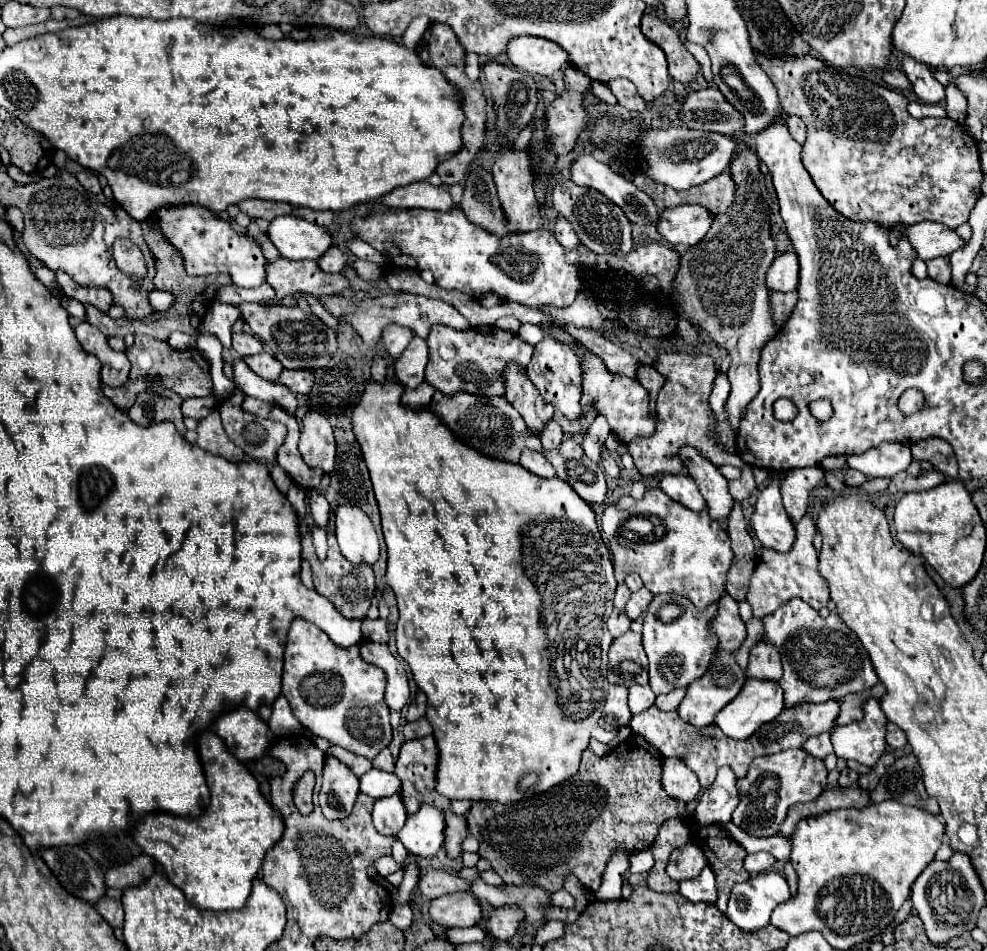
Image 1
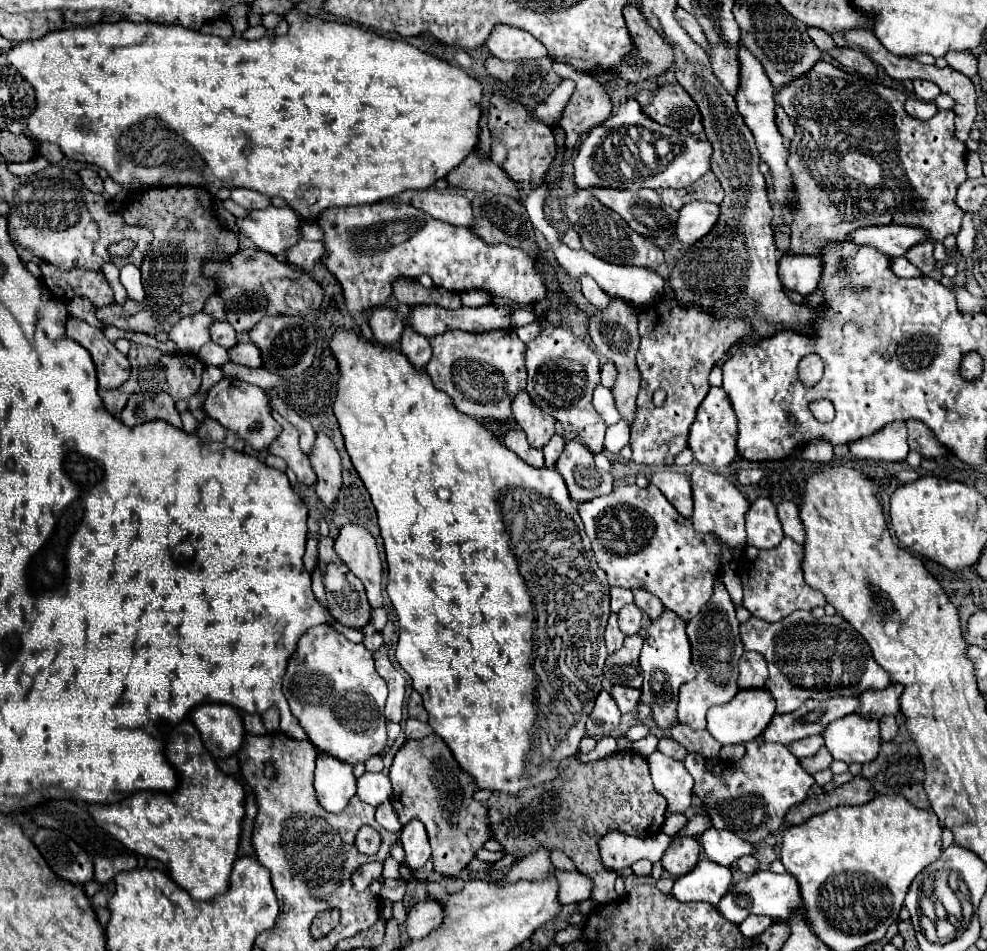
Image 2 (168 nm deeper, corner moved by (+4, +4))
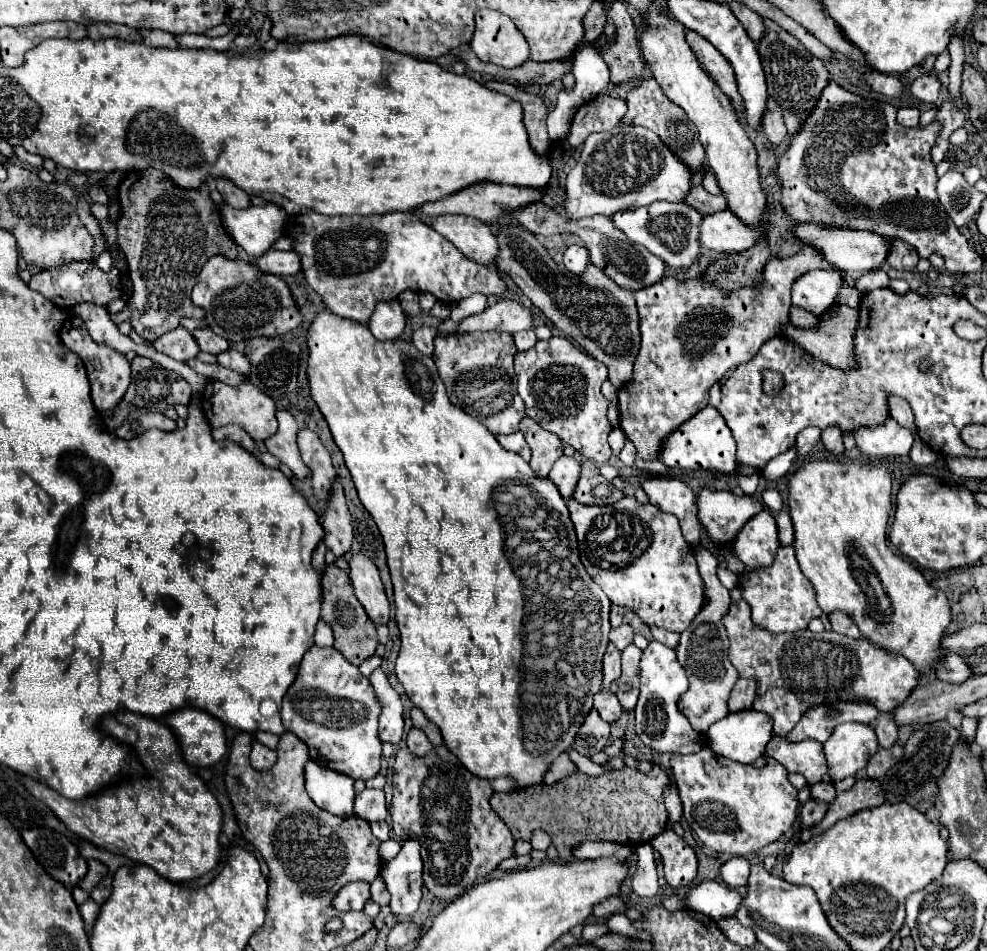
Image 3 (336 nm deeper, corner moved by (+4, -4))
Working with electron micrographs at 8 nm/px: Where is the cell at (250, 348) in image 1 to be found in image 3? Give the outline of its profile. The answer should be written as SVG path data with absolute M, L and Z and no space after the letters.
M205 328L205 330L193 330L193 336L195 336L195 340L197 340L197 344L199 344L199 348L203 352L221 354L221 352L229 350L227 340L221 338L221 336L217 336L217 334L213 334L209 328Z

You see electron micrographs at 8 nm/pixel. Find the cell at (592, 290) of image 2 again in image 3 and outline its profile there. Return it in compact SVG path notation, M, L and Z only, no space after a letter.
M569 246L563 254L563 264L573 274L583 274L589 264L589 254L583 246Z

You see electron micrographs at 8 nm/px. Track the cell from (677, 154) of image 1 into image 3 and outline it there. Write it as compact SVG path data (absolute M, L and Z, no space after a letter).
M619 122L613 130L591 134L585 140L579 162L567 174L565 212L569 218L593 214L613 216L617 210L631 210L657 200L683 202L691 190L691 182L693 172L689 166L685 166L657 134L643 126L623 126L623 122Z

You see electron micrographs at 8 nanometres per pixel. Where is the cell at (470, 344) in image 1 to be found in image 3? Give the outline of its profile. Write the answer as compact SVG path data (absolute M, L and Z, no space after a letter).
M505 332L439 334L435 338L433 360L449 400L477 418L495 436L517 432L519 420L525 416L525 404L517 392L517 376L513 370L515 352L513 336Z

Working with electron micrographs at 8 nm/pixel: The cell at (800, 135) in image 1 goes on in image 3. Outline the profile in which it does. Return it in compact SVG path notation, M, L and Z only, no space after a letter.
M769 98L769 106L767 106L767 112L763 116L763 132L769 138L769 142L775 146L779 146L787 138L781 108L777 106L777 102L773 102L773 98Z

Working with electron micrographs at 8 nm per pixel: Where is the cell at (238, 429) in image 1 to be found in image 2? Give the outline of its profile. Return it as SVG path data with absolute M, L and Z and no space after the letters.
M223 378L219 380L205 398L203 410L207 416L217 420L221 426L241 434L245 442L257 450L267 448L277 434L281 434L281 426L271 416L271 406L267 394L259 386L249 386L247 382L237 382L235 378Z

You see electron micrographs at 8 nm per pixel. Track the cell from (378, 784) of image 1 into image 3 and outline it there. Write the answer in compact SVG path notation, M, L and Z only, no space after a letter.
M365 788L355 796L355 814L367 822L377 822L387 818L387 804L383 790Z

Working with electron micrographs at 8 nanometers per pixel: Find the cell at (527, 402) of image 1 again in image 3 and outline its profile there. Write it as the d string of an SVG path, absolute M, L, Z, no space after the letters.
M523 418L519 430L523 432L533 456L529 466L533 468L533 472L541 478L545 478L553 466L553 462L563 454L563 444L559 440L557 434L543 430L537 422L533 422L531 418Z

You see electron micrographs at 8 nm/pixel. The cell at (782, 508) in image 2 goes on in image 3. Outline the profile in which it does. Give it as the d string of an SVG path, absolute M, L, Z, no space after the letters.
M781 510L775 516L775 520L777 520L777 526L779 526L779 540L781 540L781 544L791 544L793 542L793 524L791 524L789 512Z

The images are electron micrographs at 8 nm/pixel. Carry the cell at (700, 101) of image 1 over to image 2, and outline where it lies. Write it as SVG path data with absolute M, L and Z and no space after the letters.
M663 84L657 90L641 90L635 100L651 120L673 130L701 134L701 114L697 114L697 106L681 86Z

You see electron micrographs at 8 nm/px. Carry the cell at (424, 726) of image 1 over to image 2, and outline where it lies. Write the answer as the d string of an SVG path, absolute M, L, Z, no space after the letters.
M409 718L407 722L405 722L405 734L407 734L407 738L413 738L413 740L423 740L425 736L429 736L433 730L431 730L431 726L429 724L423 724L423 722L419 722L419 720L413 720L413 718Z

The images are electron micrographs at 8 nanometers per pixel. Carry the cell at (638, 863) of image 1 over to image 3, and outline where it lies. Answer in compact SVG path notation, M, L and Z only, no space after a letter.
M641 844L637 846L637 868L633 874L633 892L639 896L655 896L659 890L657 884L657 870L655 870L655 860L653 860L653 846L651 844Z

